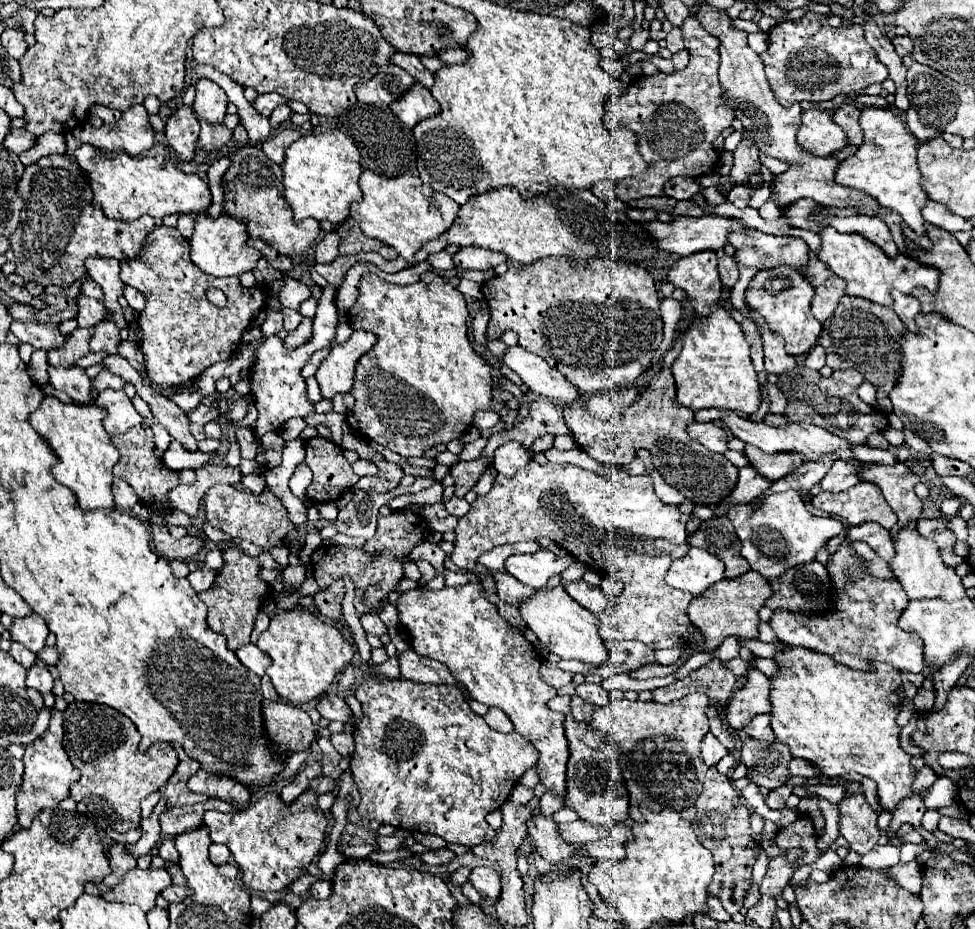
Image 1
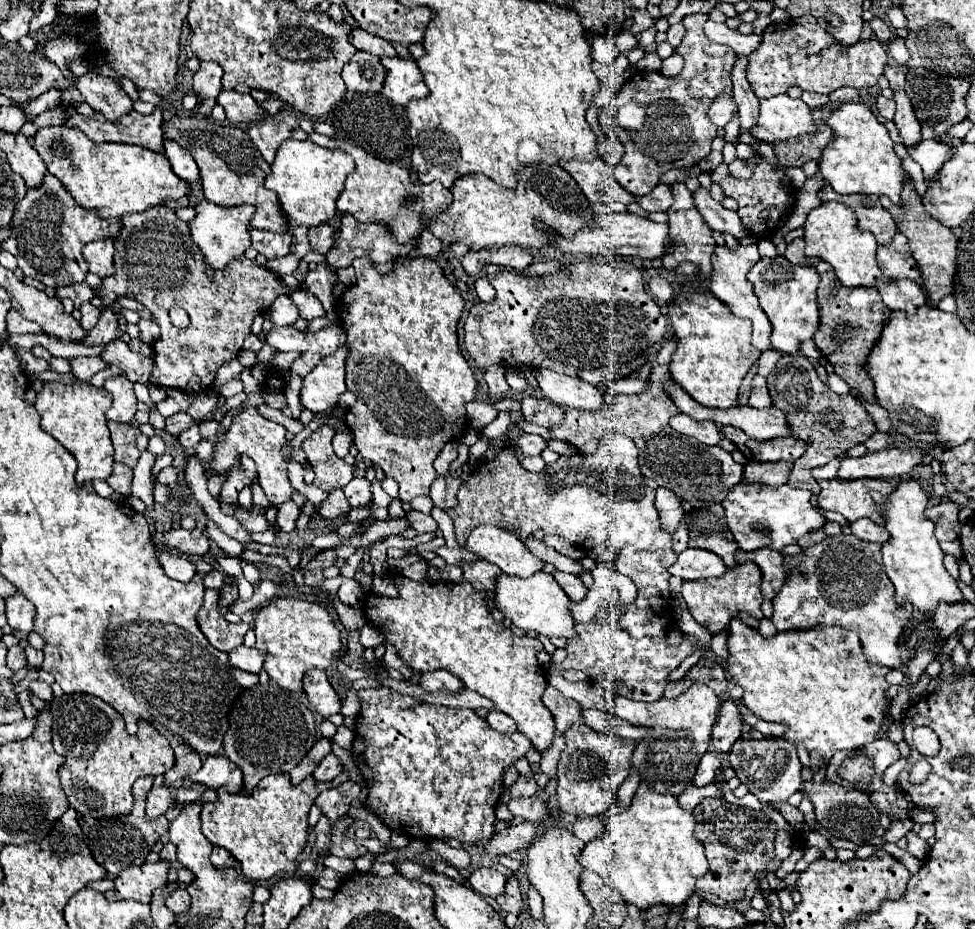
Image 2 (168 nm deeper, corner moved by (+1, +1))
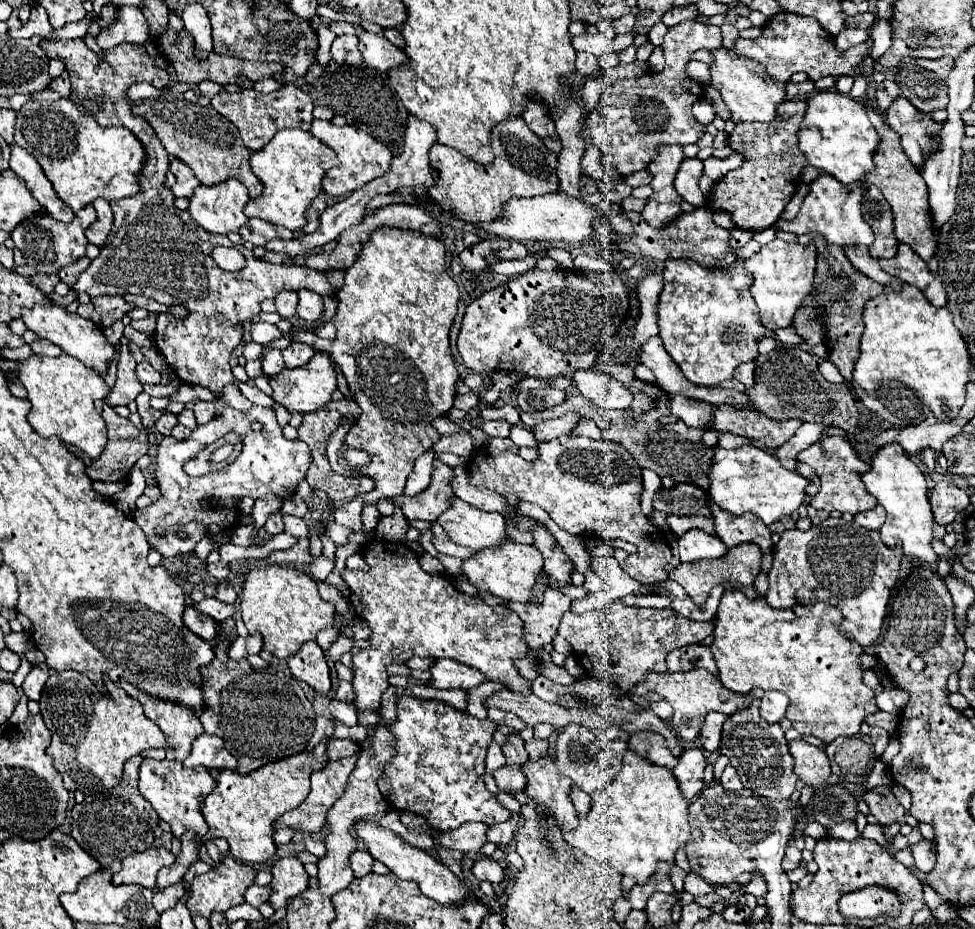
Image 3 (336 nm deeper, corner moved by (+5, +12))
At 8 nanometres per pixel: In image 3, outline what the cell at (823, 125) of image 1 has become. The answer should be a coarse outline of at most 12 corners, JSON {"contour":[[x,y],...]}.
{"contour":[[712,50],[710,84],[734,122],[772,122],[786,84],[762,64]]}

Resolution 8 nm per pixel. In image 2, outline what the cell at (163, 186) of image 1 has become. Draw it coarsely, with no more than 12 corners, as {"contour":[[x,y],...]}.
{"contour":[[44,127],[34,149],[84,209],[142,213],[192,189],[164,153]]}

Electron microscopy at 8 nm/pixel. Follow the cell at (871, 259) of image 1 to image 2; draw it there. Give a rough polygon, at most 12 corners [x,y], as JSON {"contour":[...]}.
{"contour":[[822,203],[804,223],[806,255],[846,287],[884,277],[854,211]]}

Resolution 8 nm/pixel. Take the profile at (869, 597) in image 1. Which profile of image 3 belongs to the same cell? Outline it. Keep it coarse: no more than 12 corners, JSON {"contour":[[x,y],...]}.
{"contour":[[844,518],[784,530],[766,602],[828,600],[860,646],[882,634],[903,557]]}

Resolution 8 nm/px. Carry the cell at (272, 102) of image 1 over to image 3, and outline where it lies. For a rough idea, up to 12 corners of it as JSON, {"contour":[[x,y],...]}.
{"contour":[[210,80],[198,84],[202,96],[212,98],[222,86]]}

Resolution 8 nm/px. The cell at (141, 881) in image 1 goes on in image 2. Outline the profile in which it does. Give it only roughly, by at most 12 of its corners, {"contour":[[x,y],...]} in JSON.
{"contour":[[168,863],[128,867],[114,881],[114,899],[150,903],[164,887]]}

